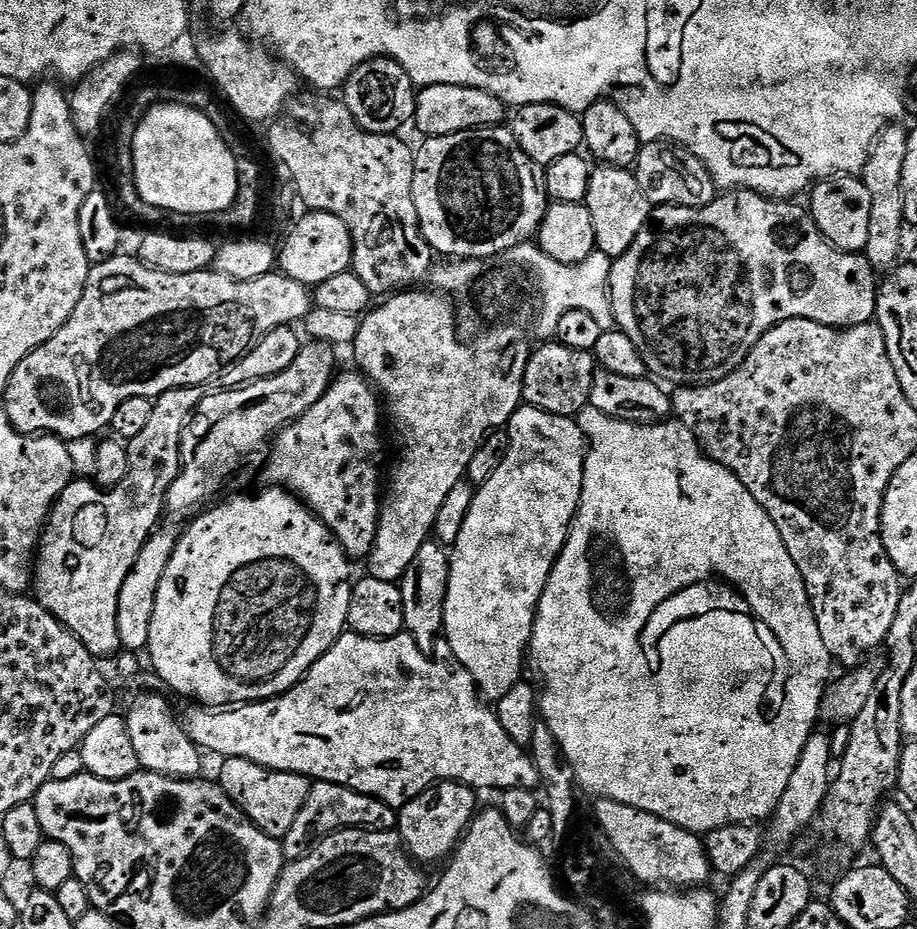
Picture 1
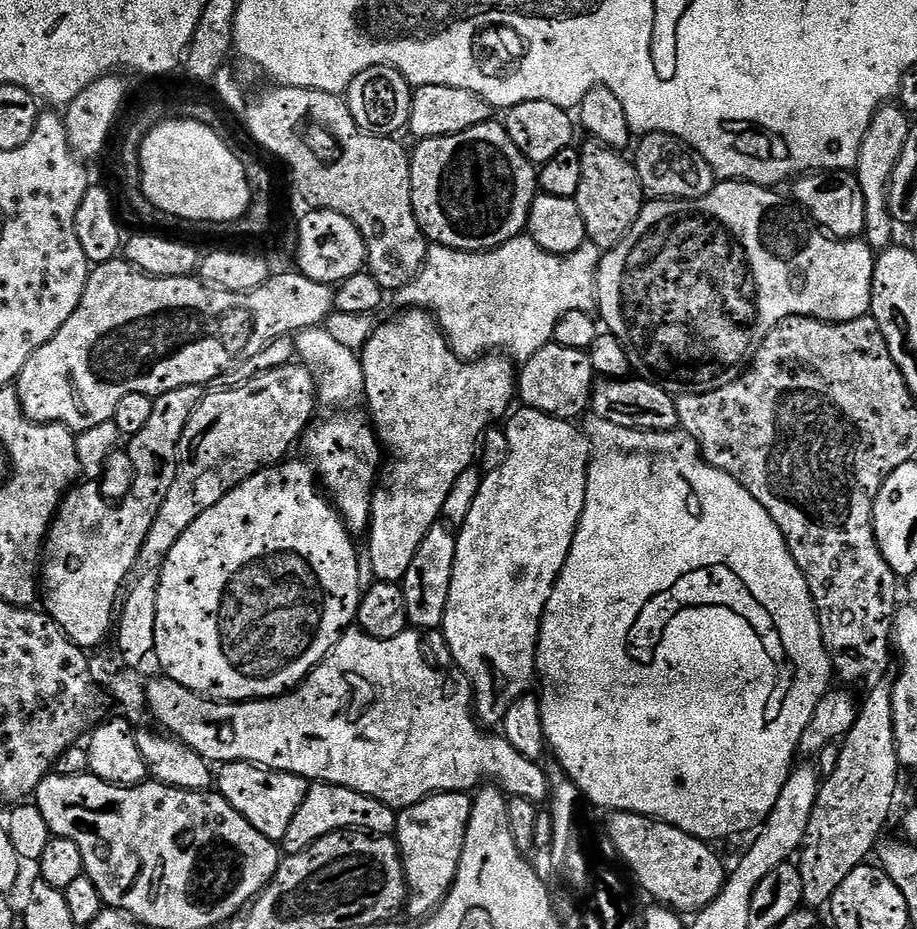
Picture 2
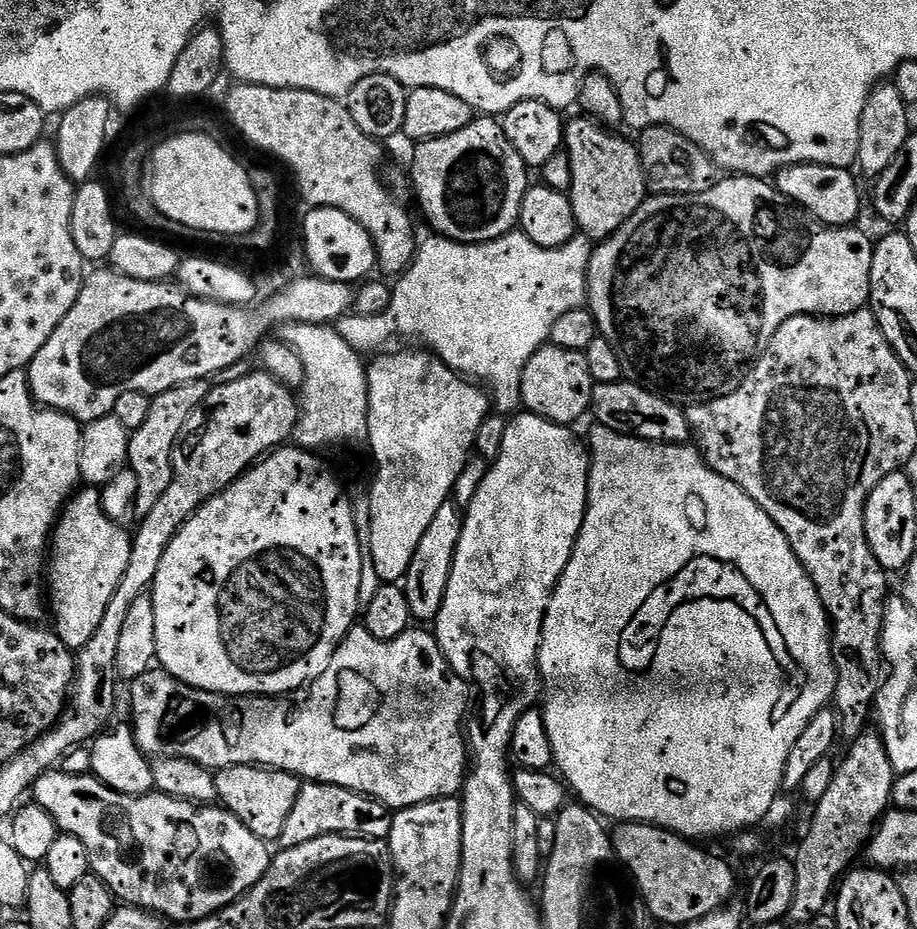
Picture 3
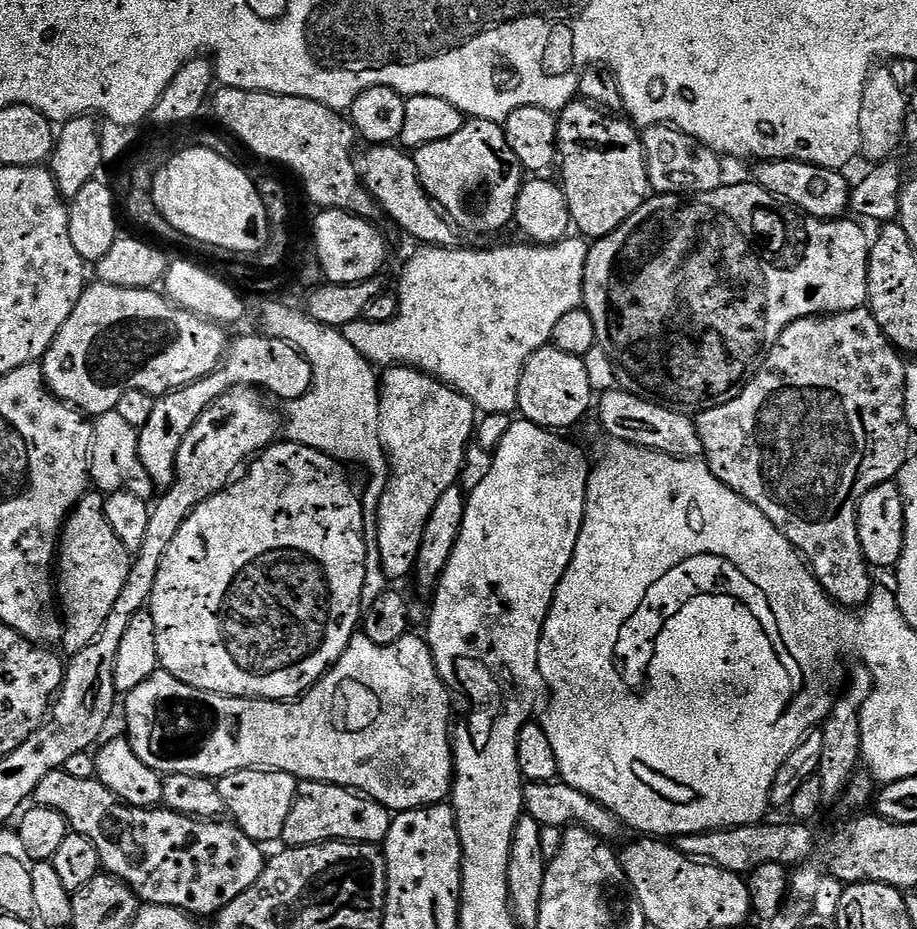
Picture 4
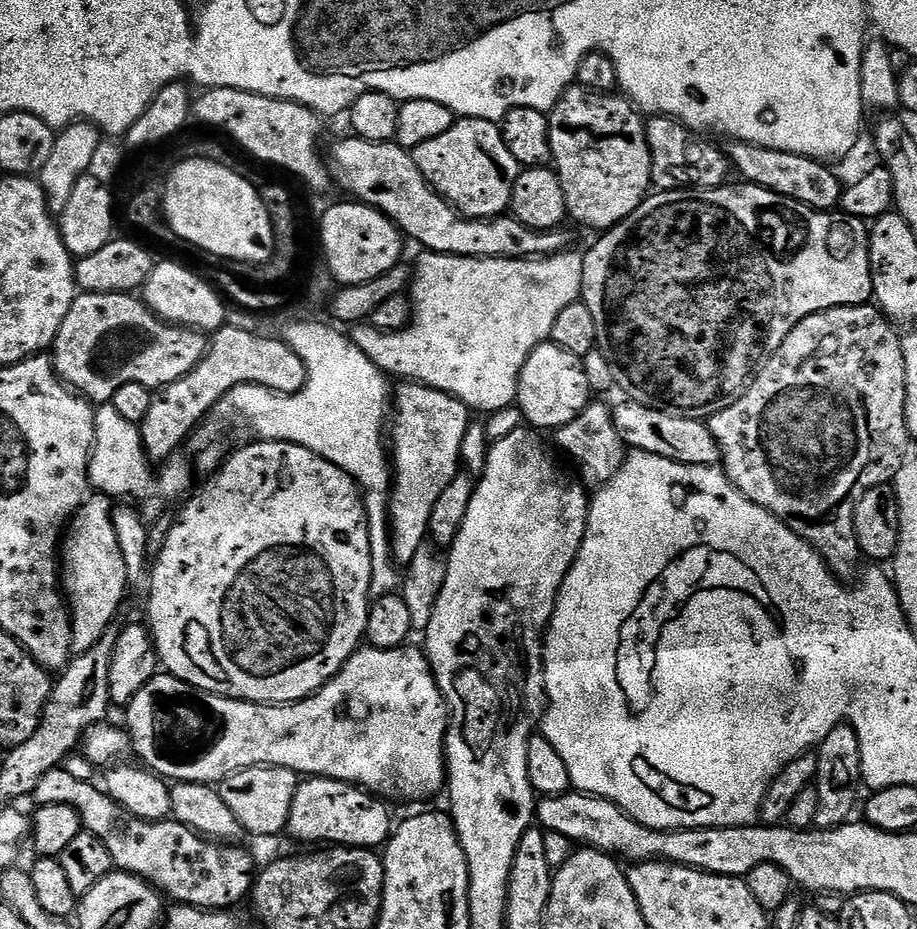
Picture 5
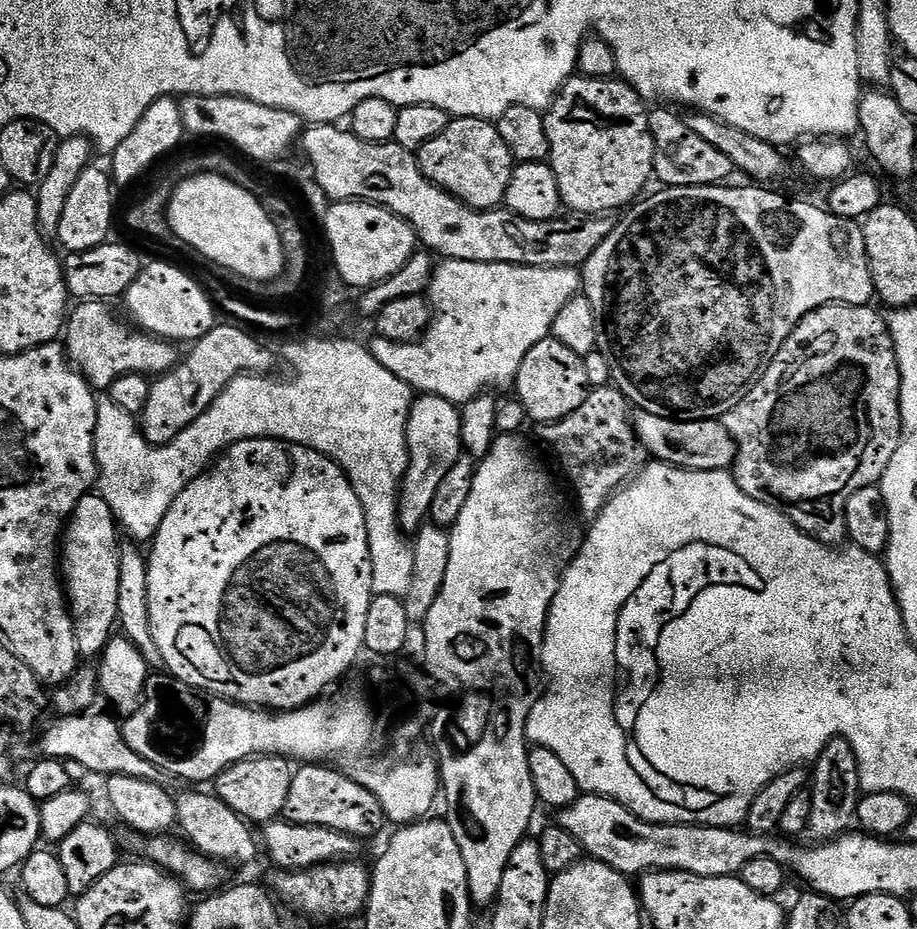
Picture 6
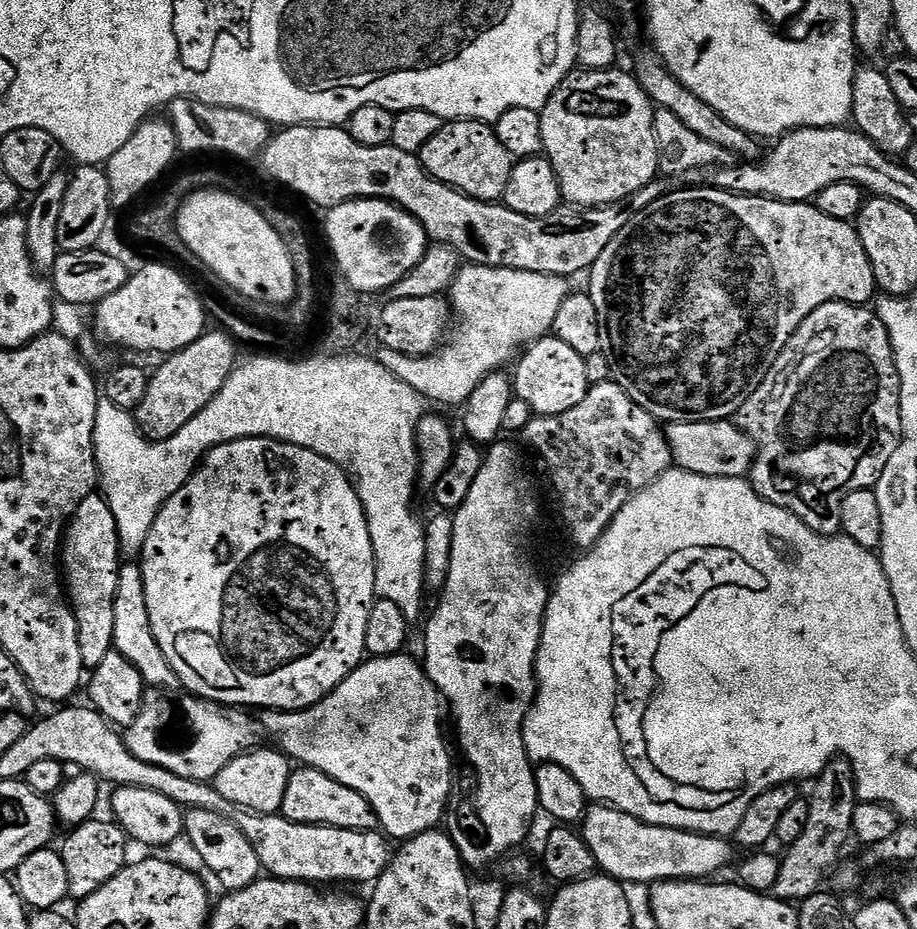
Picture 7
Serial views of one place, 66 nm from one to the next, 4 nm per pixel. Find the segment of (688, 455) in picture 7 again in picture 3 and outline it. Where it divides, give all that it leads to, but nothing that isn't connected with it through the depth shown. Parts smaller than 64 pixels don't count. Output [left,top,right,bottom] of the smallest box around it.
[590,379,690,444]

